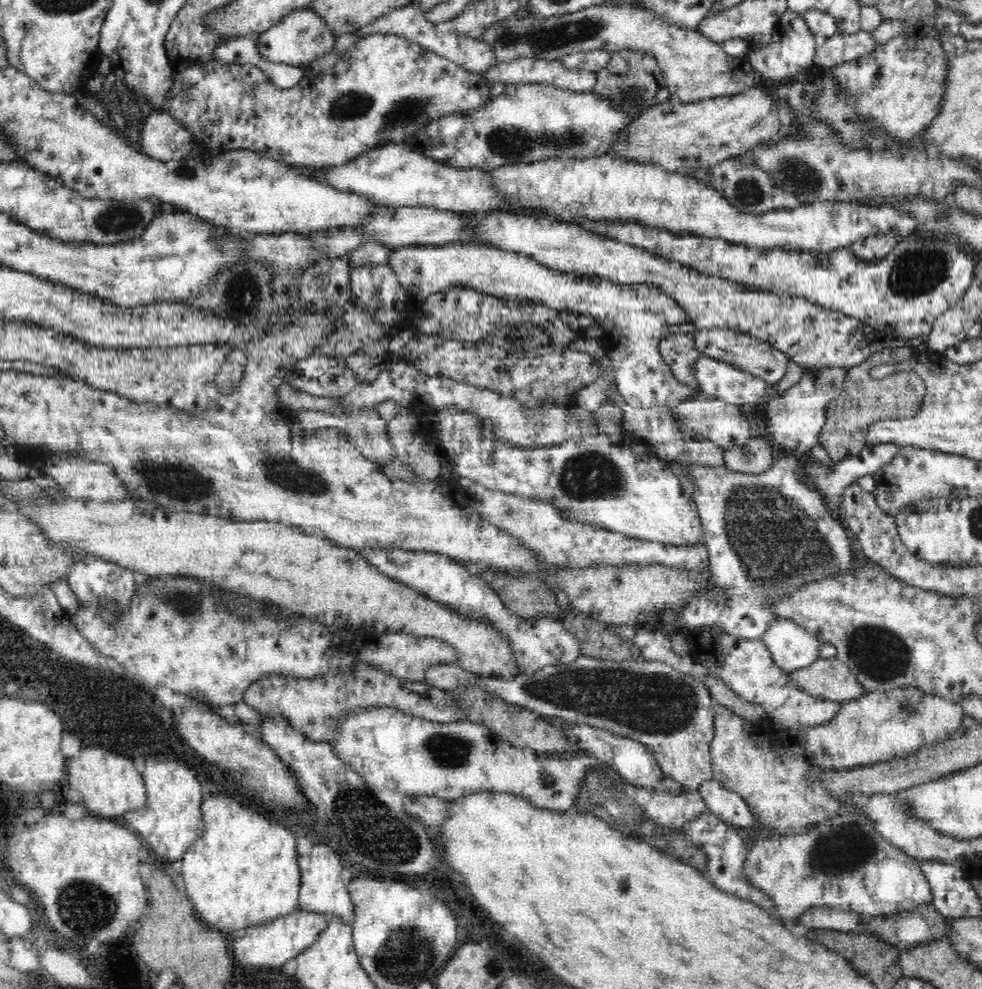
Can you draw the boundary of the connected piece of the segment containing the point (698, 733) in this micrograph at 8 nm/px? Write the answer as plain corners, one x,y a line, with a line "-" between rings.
580,655
570,664
546,666
530,677
518,675
512,680
502,680
492,676
478,676
466,672
457,661
450,664
430,666
426,670
425,681
440,689
455,689
474,685
490,691
501,701
516,705
536,714
549,716
554,720
568,721
572,724
588,724
593,728
602,728
616,736
624,736
642,743
658,761
662,772
683,785
684,789
696,791
699,786
713,778
711,769
711,741
715,737
714,702
702,679
690,673
678,672
665,662
657,660
600,660

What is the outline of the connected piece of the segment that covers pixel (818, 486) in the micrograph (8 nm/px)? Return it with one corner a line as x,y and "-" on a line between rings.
880,443
872,445
871,447
864,447
858,456
846,457
844,460
835,461
835,465
829,467
824,463
816,463
810,460
809,457
804,456
803,460
803,475
809,484
818,492
821,492
824,504
837,517
841,518
842,513
842,498
840,494
844,494
845,488
850,486
854,481
857,481
861,476
873,475
882,470
885,464
892,462
894,455
897,454
899,447
892,443

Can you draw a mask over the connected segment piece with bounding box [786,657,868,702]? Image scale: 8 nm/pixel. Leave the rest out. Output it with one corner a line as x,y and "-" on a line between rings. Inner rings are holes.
836,657
819,658
816,662
810,664
808,668
801,668
800,670
786,673
794,686
805,690
810,696
822,697
834,702
852,700
868,691
857,681
856,675
850,672
850,669

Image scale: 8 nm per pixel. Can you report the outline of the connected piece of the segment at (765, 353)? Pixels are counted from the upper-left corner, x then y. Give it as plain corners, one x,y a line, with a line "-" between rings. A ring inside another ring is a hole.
727,328
698,329
694,334
694,343
700,353
707,357
724,361
734,365
740,370
764,380
767,385
777,384
786,374
790,364
789,356
781,350
774,348
769,342
745,335

